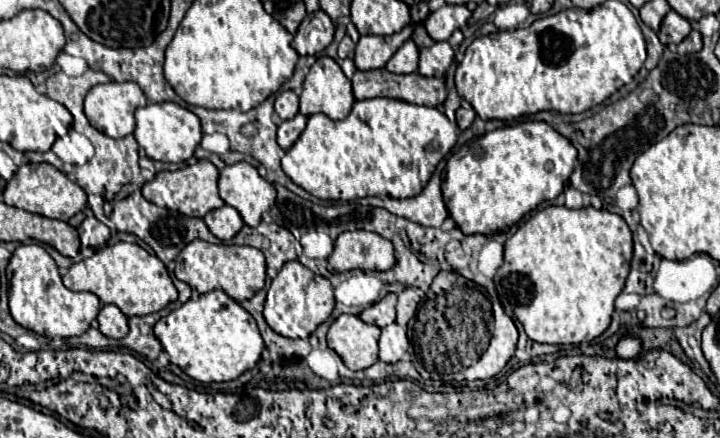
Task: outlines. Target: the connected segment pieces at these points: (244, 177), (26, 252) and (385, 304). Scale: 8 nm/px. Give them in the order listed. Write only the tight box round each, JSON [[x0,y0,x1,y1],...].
[[219,161,275,227],[9,245,101,337],[359,293,397,327]]

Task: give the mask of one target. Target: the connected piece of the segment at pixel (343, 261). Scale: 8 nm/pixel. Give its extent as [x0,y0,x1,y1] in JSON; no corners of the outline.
[329,231,395,271]

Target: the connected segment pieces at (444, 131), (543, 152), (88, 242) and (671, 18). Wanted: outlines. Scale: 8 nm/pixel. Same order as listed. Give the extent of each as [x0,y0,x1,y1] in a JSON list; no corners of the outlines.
[[283,97,457,201],[443,121,577,235],[79,209,111,247],[659,11,691,45]]

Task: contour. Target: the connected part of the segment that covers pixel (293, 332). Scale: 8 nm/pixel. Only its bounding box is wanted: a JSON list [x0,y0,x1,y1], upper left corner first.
[263,261,335,339]

